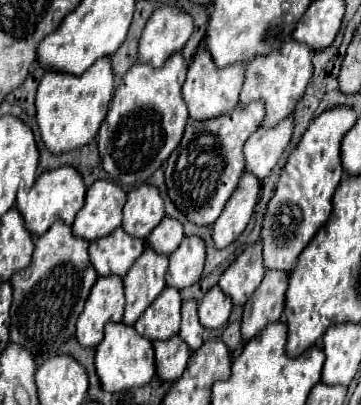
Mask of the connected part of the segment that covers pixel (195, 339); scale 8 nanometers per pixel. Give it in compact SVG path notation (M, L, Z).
M184 301L182 303L182 325L180 325L180 337L186 341L190 351L196 351L204 341L202 341L204 327L198 321L198 303L196 301Z

